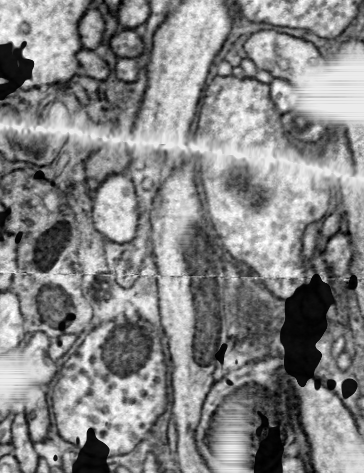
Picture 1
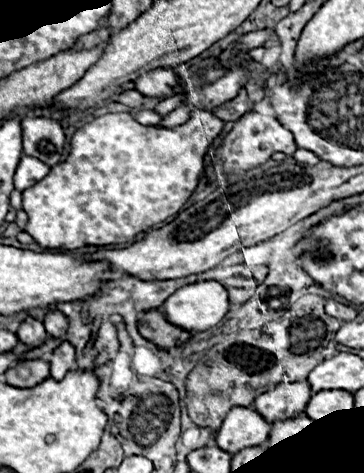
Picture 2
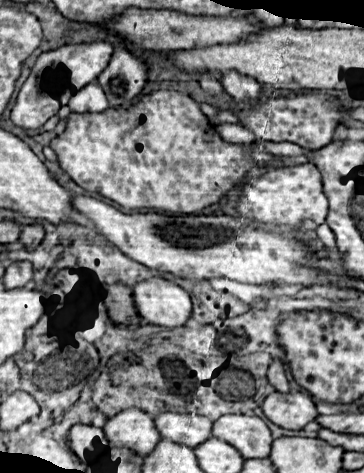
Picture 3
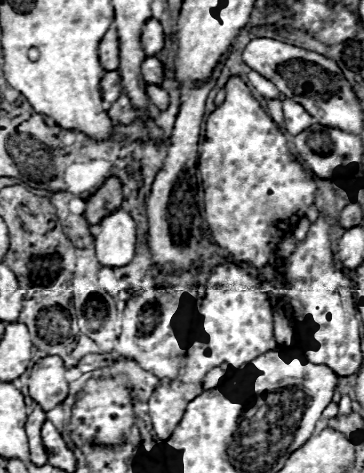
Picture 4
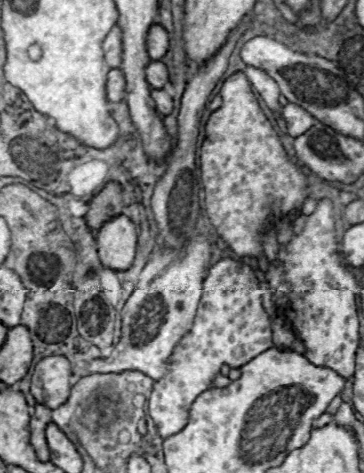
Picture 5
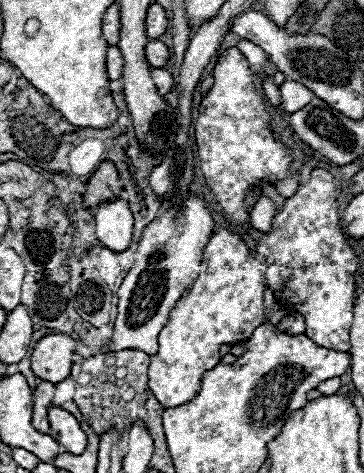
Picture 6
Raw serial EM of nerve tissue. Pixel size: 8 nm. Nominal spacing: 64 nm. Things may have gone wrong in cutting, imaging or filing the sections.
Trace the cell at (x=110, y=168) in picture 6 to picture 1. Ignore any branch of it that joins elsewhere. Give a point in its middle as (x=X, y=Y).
(x=109, y=162)

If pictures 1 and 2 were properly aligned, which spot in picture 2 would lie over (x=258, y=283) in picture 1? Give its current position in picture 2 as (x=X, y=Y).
(x=216, y=150)

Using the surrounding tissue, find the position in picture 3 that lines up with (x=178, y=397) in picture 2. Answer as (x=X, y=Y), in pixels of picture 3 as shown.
(x=93, y=369)

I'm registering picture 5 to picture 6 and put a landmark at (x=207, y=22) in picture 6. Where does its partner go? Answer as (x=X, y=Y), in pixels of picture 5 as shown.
(x=212, y=46)

